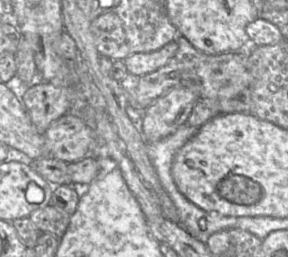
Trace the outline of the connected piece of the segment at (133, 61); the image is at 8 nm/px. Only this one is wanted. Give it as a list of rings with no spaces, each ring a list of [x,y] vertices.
[[[173,40],[158,50],[132,54],[123,61],[128,73],[141,77],[165,66],[175,55],[177,49],[178,43]]]

